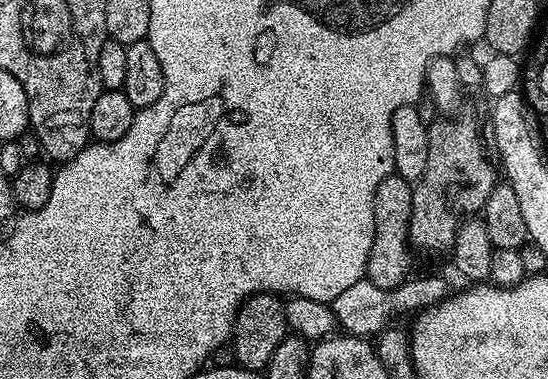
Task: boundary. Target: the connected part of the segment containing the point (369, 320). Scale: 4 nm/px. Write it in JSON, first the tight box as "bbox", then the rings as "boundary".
{"bbox":[331,275,451,337],"boundary":[[[431,275],[416,277],[409,277],[397,287],[381,287],[366,277],[349,285],[331,304],[338,326],[348,334],[371,337],[384,330],[394,320],[392,317],[409,311],[415,313],[424,310],[450,294],[451,288],[447,282]]]}

